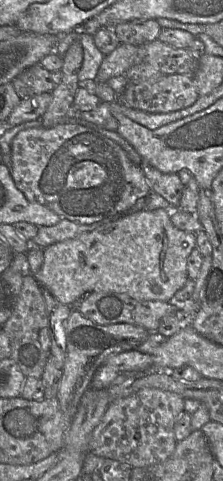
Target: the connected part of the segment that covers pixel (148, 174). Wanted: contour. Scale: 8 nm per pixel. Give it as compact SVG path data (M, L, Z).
M144 161L141 162L140 167L151 190L177 209L183 192L183 183L177 173L163 173Z

